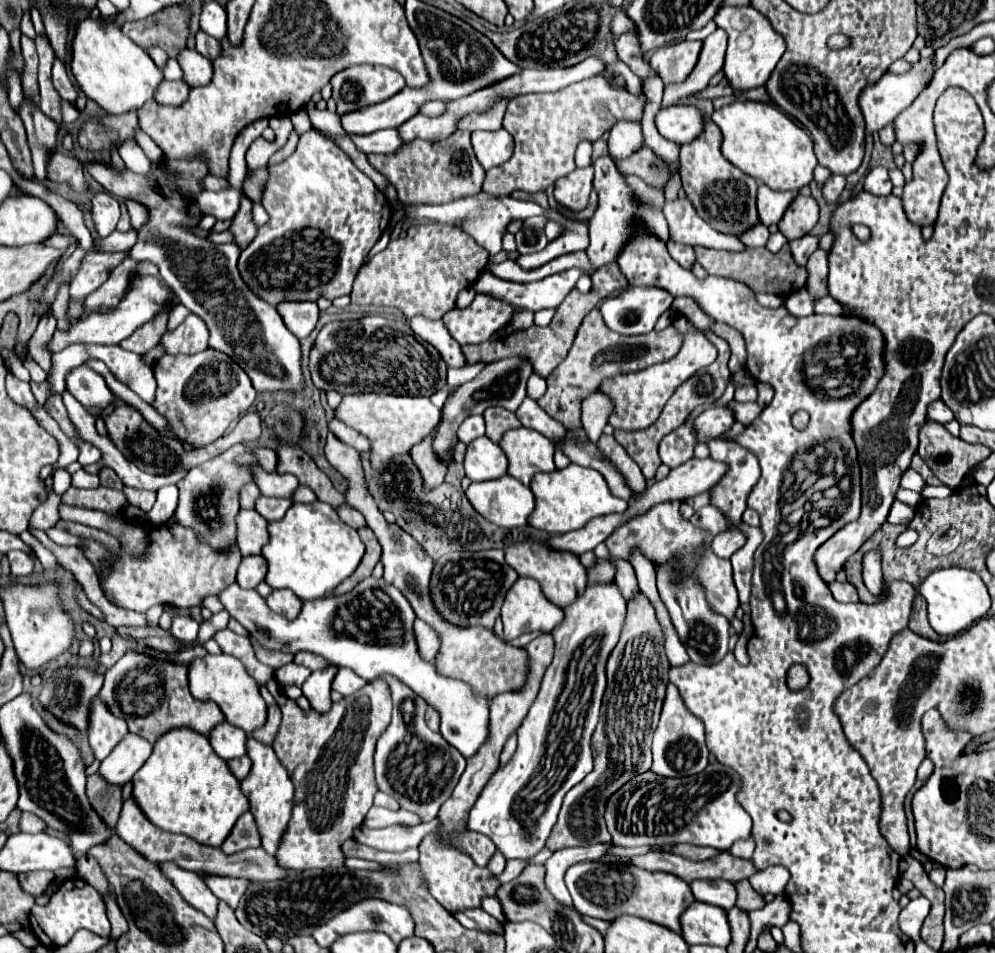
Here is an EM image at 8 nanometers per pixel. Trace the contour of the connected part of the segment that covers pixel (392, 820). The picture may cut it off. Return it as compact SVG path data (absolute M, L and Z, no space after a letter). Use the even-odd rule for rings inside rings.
M373 806L373 808L369 810L369 814L367 814L367 826L373 826L373 828L391 826L391 824L397 824L397 822L417 824L417 816L413 816L411 812L405 812L405 810L391 812L391 810L379 808L379 806Z

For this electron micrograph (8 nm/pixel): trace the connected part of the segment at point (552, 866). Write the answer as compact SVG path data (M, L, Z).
M597 844L597 846L565 848L565 850L553 852L552 856L545 862L545 886L559 904L563 904L567 908L573 908L573 900L569 896L569 890L567 890L565 882L563 882L563 876L567 872L567 868L571 864L577 864L577 862L583 862L583 860L601 858L609 846L611 844L607 844L607 846Z

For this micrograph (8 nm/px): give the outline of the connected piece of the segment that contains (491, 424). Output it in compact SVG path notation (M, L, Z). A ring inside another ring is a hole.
M501 406L487 408L483 416L485 416L485 424L487 424L487 438L495 444L499 444L499 440L503 438L503 434L507 430L521 428L521 422L517 420L517 416Z

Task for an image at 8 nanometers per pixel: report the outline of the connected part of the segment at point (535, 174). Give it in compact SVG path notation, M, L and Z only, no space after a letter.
M595 76L551 94L515 96L503 120L503 128L515 138L515 152L505 164L487 172L485 192L491 196L511 196L515 190L539 192L549 188L557 178L575 170L573 156L579 142L599 140L619 120L641 122L645 102L645 92L635 96L627 90L627 84L619 86L611 76Z

